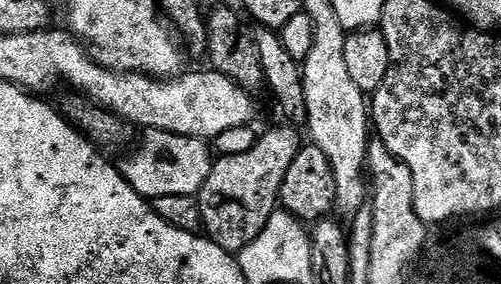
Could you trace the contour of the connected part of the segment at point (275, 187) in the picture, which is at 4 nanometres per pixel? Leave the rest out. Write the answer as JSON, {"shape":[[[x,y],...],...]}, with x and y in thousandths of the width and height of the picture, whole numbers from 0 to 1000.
{"shape":[[[589,447],[573,454],[541,454],[511,511],[485,525],[479,539],[461,539],[427,570],[417,602],[417,630],[397,662],[393,683],[405,775],[403,817],[433,856],[451,891],[473,898],[521,813],[529,813],[529,785],[553,746],[559,718],[557,676],[561,644],[569,644],[569,602],[593,560],[597,528],[605,521],[607,486],[597,486],[599,458]]]}

